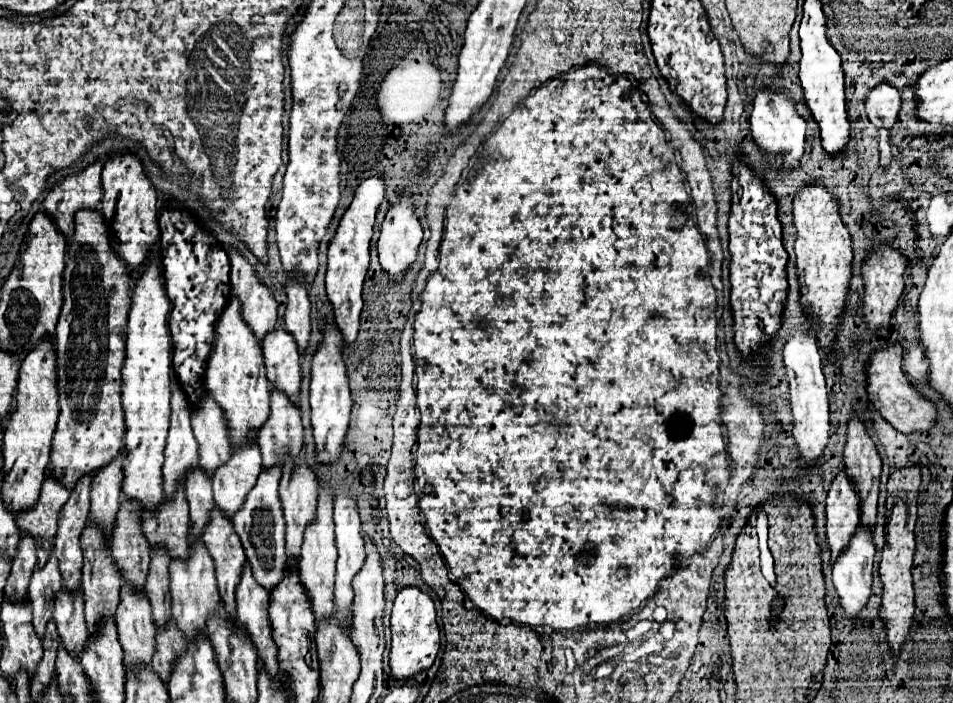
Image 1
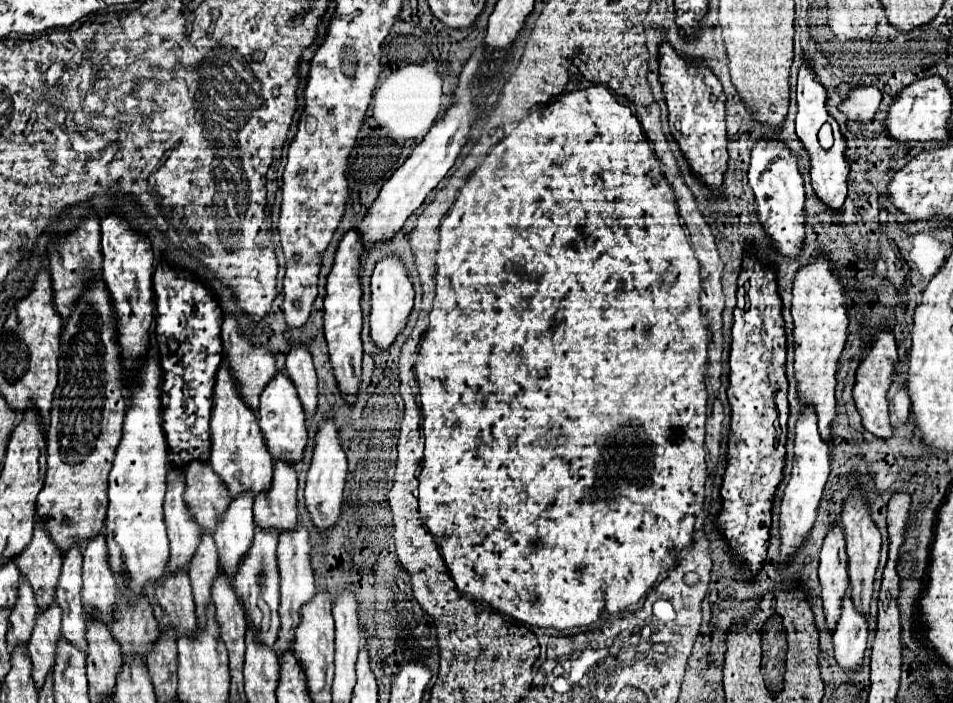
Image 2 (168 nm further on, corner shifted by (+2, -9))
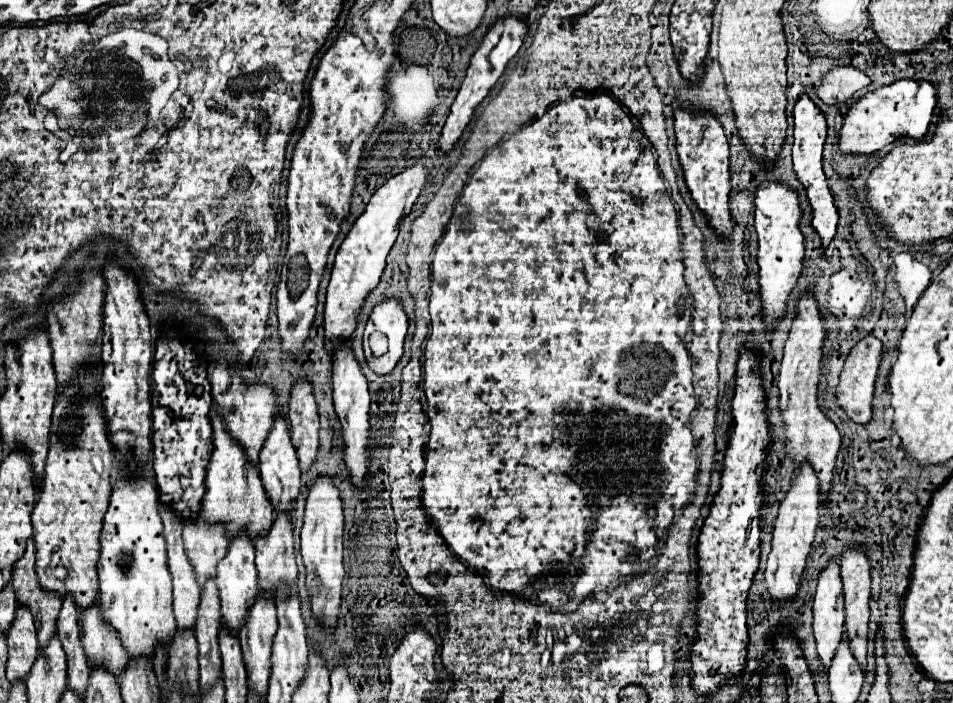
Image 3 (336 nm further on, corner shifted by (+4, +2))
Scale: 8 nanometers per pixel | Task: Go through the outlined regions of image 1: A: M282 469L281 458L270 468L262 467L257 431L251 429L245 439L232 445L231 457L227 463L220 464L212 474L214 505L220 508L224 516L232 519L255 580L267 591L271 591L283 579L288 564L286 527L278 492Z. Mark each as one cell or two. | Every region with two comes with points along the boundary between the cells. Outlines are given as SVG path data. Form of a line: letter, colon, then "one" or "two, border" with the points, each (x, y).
A: two, border (262, 467), (241, 506), (231, 516), (232, 518)

